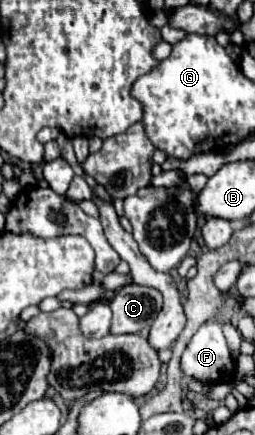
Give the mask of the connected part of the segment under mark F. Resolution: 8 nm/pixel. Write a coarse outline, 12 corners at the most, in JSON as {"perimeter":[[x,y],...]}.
{"perimeter":[[217,321],[203,323],[181,357],[181,371],[205,383],[233,377]]}

